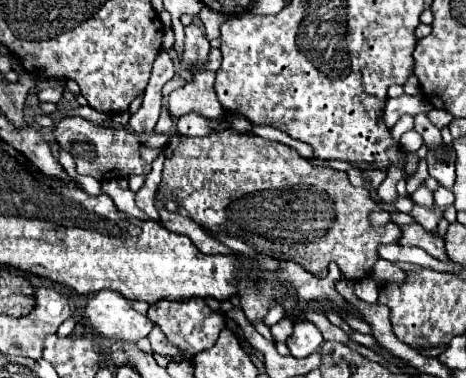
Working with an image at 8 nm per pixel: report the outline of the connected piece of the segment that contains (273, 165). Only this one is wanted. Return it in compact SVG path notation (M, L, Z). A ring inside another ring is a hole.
M232 130L210 134L206 138L186 138L182 134L174 134L164 146L164 154L166 162L158 194L168 210L182 214L184 208L184 214L190 220L198 222L214 236L228 234L238 238L250 244L256 252L268 254L276 260L296 262L318 278L326 278L328 264L336 262L344 278L360 280L364 274L368 276L372 272L372 266L378 260L378 246L394 244L400 238L400 228L394 222L382 228L370 226L368 214L378 204L372 202L366 188L352 186L346 172L332 170L328 166L314 168L310 160L298 156L296 150L280 142L264 140L254 134L234 134ZM266 196L276 196L276 206Z

